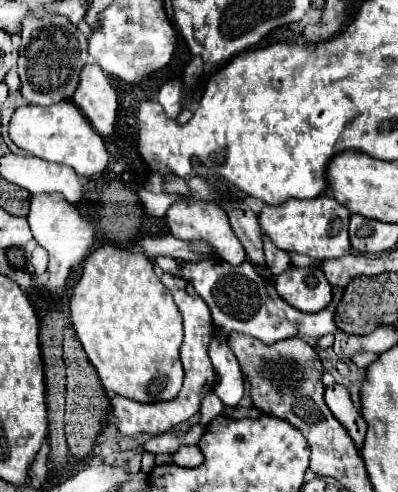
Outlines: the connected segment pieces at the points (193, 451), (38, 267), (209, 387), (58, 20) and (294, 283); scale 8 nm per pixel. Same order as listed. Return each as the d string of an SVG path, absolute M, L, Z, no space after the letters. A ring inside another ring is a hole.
M180 446L178 452L174 454L174 464L182 468L198 468L204 462L204 456L198 446Z
M36 248L32 254L30 254L30 264L34 266L34 272L36 274L42 274L48 266L48 252L44 248Z
M162 274L162 284L170 290L170 294L174 296L174 302L184 318L184 342L180 348L180 358L186 370L186 378L184 378L184 386L180 390L180 394L170 400L170 402L154 402L154 404L140 404L122 396L114 396L110 400L112 404L112 418L116 418L118 422L118 430L124 436L136 436L136 434L164 434L168 432L172 426L186 422L188 418L192 418L194 414L198 414L200 410L200 402L206 394L210 394L214 390L214 382L216 382L216 372L214 366L208 358L208 344L210 338L214 334L214 324L210 318L210 310L206 306L206 302L196 294L196 290L192 288L192 284L184 278L172 276L172 274Z
M64 16L48 18L24 18L22 26L22 46L18 58L18 74L22 80L22 96L28 104L50 106L72 96L72 90L78 86L80 70L88 62L86 36L78 32L74 24Z
M290 266L274 280L280 298L302 312L320 312L332 300L332 286L316 266Z

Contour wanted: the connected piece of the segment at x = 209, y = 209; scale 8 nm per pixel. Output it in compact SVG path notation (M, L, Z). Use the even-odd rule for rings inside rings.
M192 202L192 204L176 204L172 206L172 210L168 210L166 214L166 224L170 228L170 234L174 238L180 240L206 240L222 260L232 262L232 264L240 264L244 262L246 254L244 254L244 246L240 244L240 240L236 238L230 222L228 222L228 214L220 208L220 206L212 206L210 202Z

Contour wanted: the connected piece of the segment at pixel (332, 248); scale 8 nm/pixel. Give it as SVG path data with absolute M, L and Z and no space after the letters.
M320 194L312 200L292 198L279 206L265 204L260 212L260 228L276 246L280 246L280 250L294 250L318 260L340 258L350 252L348 220L350 212L330 194Z

